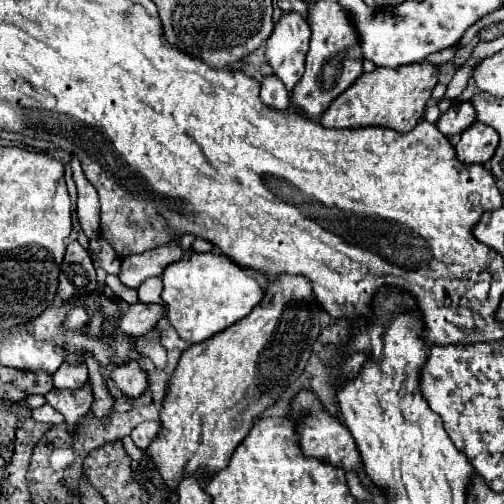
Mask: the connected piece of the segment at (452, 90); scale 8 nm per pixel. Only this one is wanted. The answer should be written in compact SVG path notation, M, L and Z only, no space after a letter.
M468 62L454 74L452 82L448 84L448 90L446 90L446 96L444 98L456 98L464 90L466 82L468 82Z

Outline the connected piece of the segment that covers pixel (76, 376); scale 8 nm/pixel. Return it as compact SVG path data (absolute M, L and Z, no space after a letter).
M62 364L54 374L54 390L78 390L88 382L86 366L68 366Z

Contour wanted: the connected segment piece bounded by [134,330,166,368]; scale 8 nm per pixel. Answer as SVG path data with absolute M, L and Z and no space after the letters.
M156 330L148 332L146 336L140 336L140 338L134 338L136 340L136 346L138 346L138 352L146 358L150 358L154 362L156 368L166 368L166 350L162 348L160 344L160 336L156 334Z

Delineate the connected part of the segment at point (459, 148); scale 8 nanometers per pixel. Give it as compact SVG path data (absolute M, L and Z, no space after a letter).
M474 122L468 130L460 134L460 140L456 142L456 156L462 164L484 164L492 158L496 146L498 146L496 130L480 122Z

